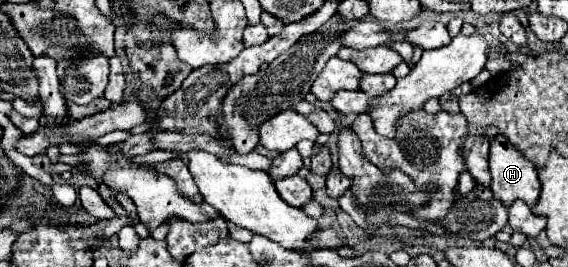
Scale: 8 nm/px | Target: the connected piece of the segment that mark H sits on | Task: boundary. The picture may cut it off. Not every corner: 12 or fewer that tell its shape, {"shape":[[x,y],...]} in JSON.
{"shape":[[504,134],[490,142],[490,190],[504,204],[540,194],[534,164]]}

